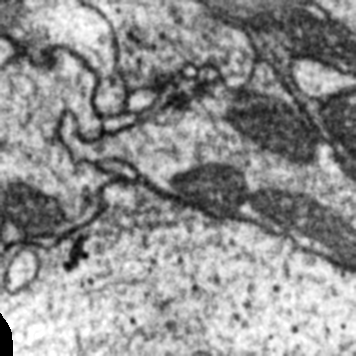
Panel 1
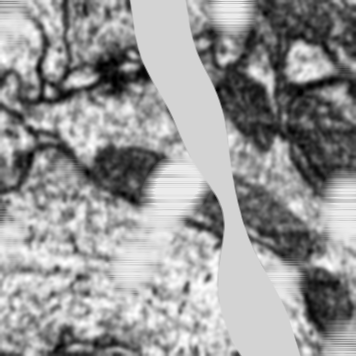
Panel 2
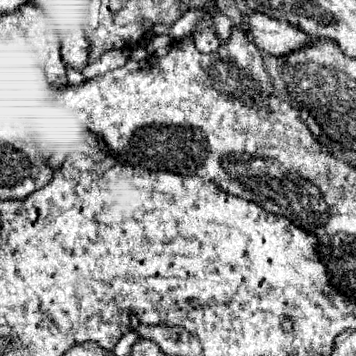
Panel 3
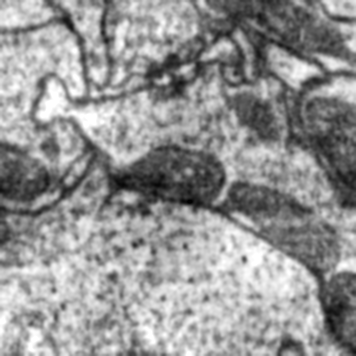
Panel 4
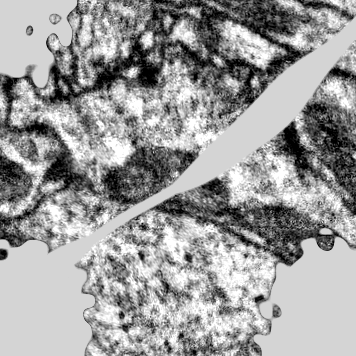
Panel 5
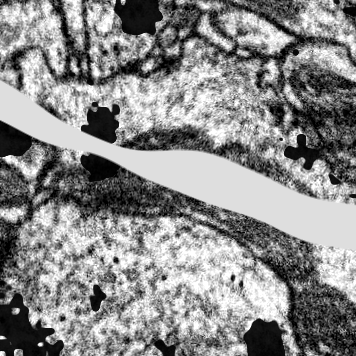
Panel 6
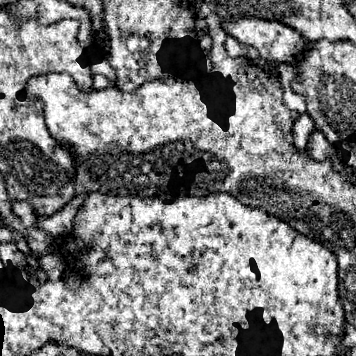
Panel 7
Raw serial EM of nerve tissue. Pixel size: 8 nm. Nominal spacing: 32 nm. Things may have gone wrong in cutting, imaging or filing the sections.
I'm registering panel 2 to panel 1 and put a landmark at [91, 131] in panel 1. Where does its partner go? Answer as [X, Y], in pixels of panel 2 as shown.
[31, 98]

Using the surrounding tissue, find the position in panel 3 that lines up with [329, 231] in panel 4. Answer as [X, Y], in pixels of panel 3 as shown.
[317, 191]

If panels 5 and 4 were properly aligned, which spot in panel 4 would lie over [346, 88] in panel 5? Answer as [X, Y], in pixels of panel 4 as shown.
[350, 83]

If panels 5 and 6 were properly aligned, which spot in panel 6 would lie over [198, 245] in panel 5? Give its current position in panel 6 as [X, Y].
[169, 241]

